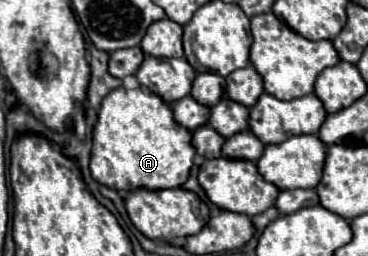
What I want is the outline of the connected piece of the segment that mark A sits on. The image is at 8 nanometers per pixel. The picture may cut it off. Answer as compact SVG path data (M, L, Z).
M116 88L102 100L98 122L94 126L94 144L90 160L92 178L98 180L100 184L106 184L108 188L114 188L118 192L132 192L136 188L146 190L180 188L188 180L190 168L194 166L194 156L196 148L192 144L192 132L176 122L172 108L154 92L146 88L138 90Z

